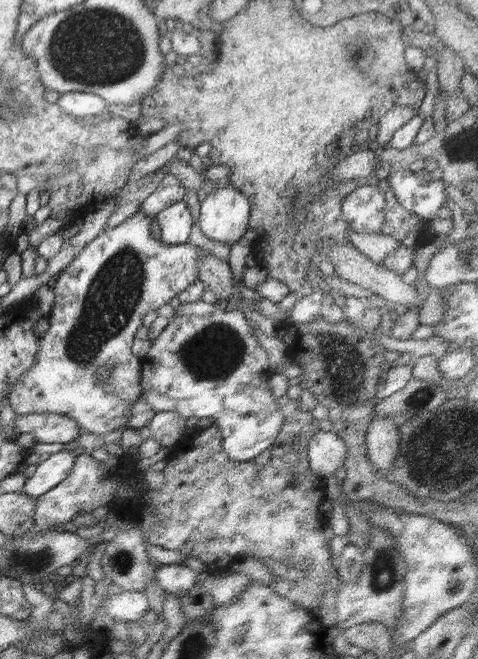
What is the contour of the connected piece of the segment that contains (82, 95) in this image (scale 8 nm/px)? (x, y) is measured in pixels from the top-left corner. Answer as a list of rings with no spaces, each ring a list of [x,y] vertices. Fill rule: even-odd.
[[[90,92],[61,93],[56,104],[78,120],[98,118],[107,112],[106,102],[100,96]]]

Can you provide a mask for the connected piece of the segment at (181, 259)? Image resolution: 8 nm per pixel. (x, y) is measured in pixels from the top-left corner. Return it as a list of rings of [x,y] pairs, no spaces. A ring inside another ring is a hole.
[[[138,210],[120,225],[102,231],[60,271],[53,289],[55,301],[49,313],[50,325],[40,334],[36,363],[13,382],[8,395],[9,404],[17,415],[61,414],[78,422],[86,433],[98,436],[125,428],[132,417],[132,408],[143,392],[141,359],[134,357],[131,350],[142,318],[149,310],[156,311],[170,302],[187,287],[200,283],[201,265],[197,259],[200,248],[189,243],[168,246],[156,240],[150,233],[153,220],[152,216]],[[102,365],[111,368],[107,384],[97,379],[103,376],[96,376]]]

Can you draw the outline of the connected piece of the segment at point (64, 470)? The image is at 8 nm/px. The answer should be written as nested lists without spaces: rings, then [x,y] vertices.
[[[60,450],[51,454],[47,460],[38,463],[32,476],[27,478],[20,491],[32,498],[38,498],[58,486],[72,470],[76,455],[71,450]]]

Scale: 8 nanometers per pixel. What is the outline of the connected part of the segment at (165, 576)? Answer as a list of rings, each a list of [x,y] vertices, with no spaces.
[[[184,564],[160,565],[155,572],[156,580],[165,593],[177,597],[198,584],[197,575],[198,572]]]

